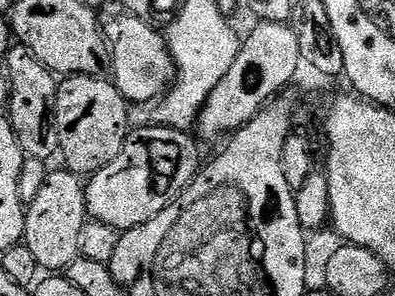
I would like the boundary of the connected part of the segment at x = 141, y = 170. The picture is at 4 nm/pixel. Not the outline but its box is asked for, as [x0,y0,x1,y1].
[84,125,204,231]

